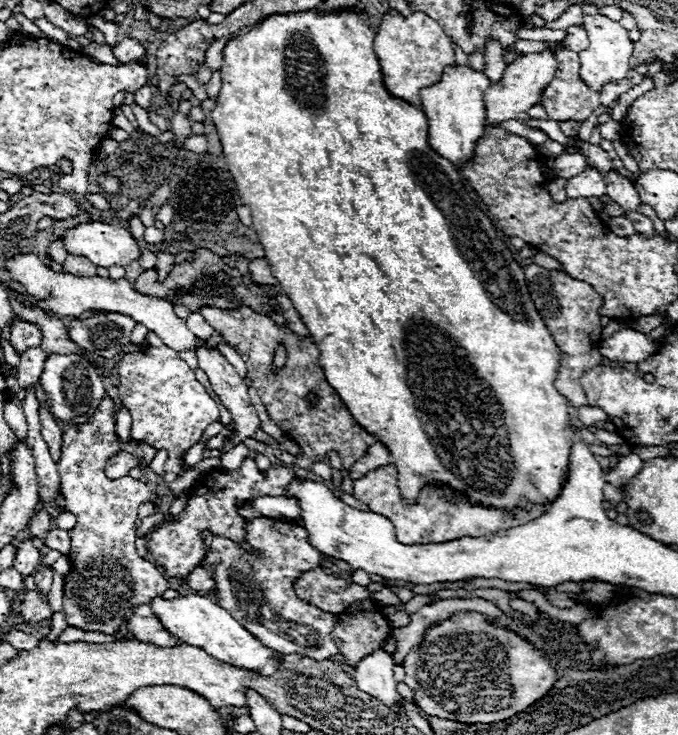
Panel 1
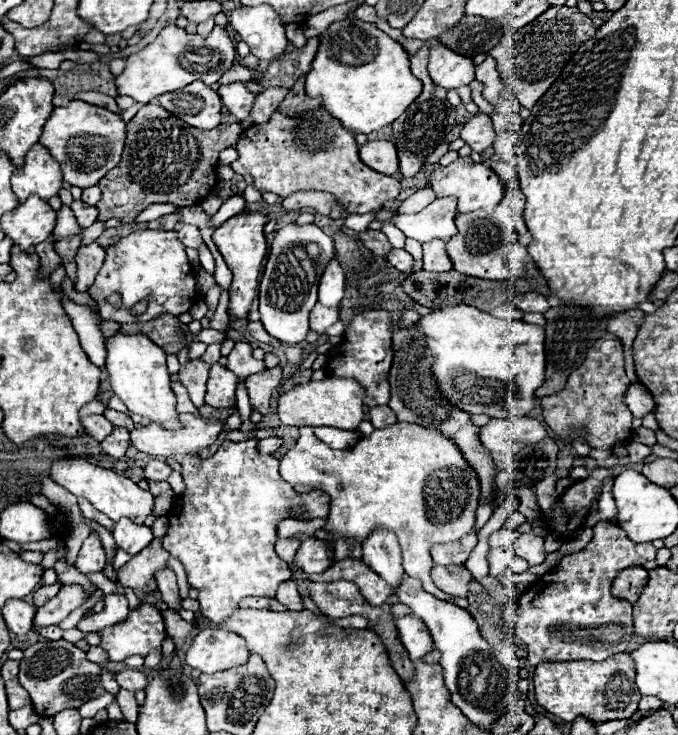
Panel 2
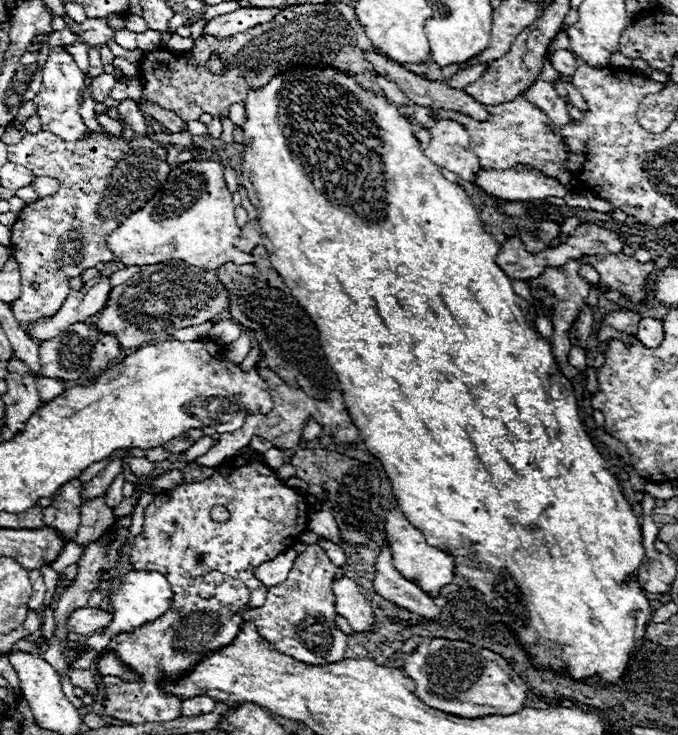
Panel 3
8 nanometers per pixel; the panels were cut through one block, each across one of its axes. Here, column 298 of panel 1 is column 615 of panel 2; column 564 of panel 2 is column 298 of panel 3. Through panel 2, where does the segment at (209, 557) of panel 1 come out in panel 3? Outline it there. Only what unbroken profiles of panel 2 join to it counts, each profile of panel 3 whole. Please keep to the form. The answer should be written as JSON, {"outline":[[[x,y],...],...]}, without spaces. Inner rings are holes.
{"outline":[[[310,544],[296,556],[288,578],[268,590],[264,606],[246,610],[242,616],[246,622],[256,624],[258,634],[274,644],[278,652],[292,656],[294,660],[318,666],[344,660],[348,638],[334,624],[336,608],[332,592],[332,582],[340,576],[344,576],[344,570],[330,562],[326,550],[318,544]]]}

